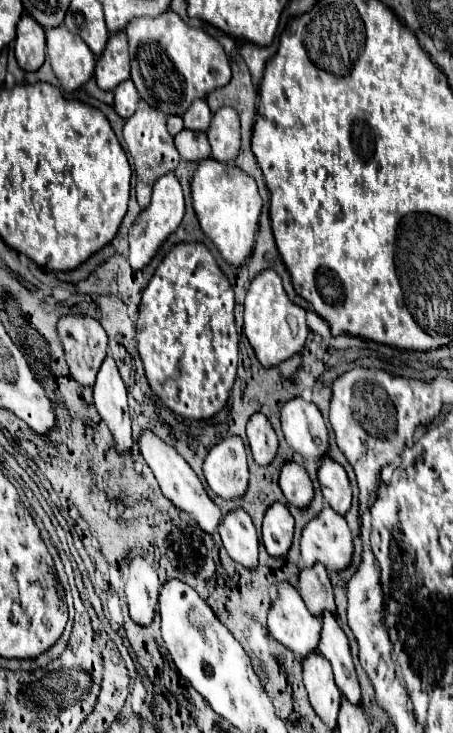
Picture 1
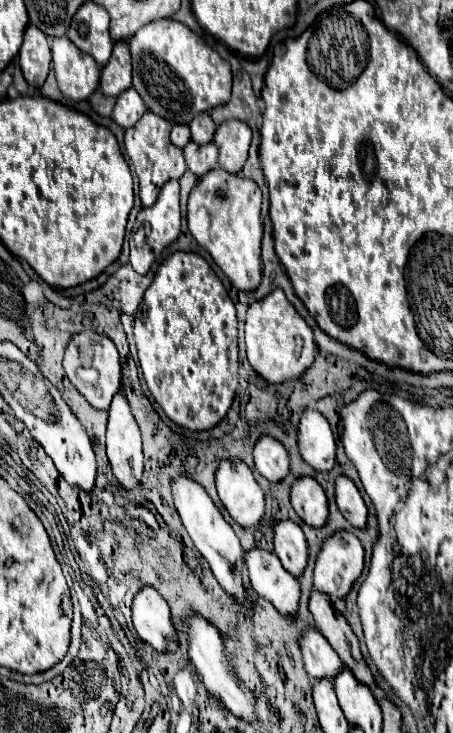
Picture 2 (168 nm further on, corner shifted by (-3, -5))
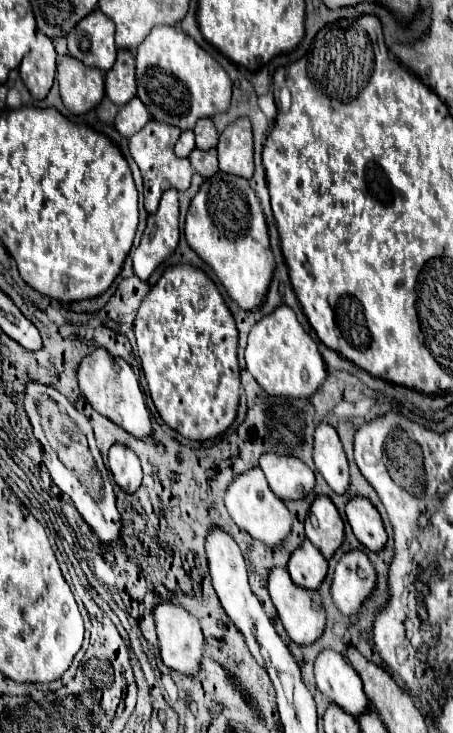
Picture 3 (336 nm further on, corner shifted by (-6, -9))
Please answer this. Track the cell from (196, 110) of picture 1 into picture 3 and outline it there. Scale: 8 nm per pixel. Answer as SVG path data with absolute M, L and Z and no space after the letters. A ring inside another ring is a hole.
M211 118L199 120L195 124L193 132L195 132L195 138L197 138L197 148L201 148L201 150L211 150L219 142L219 132L217 132L217 128L215 128Z

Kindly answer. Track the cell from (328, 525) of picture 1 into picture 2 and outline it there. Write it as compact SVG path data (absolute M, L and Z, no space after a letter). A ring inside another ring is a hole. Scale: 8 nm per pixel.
M336 532L324 542L318 554L314 568L314 588L332 598L346 598L352 584L362 574L362 568L362 542L350 532Z

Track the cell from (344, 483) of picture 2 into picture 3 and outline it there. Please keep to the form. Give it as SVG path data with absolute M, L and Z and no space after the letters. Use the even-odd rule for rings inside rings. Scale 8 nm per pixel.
M353 496L347 504L347 520L353 528L353 534L367 550L381 550L387 542L387 534L381 522L377 508L363 496Z

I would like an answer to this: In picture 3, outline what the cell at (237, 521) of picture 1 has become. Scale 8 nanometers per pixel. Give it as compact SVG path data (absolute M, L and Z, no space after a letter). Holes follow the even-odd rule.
M271 568L269 580L267 580L267 590L269 590L271 602L277 608L277 614L279 614L279 618L281 618L281 622L283 622L283 626L285 626L285 630L293 642L311 644L323 634L325 610L323 610L319 594L315 590L295 586L285 568Z

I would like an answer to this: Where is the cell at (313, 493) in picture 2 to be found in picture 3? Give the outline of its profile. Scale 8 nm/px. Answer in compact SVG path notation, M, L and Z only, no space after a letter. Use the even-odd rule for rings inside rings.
M319 494L311 502L309 514L305 518L305 532L307 538L321 550L321 554L329 560L335 550L343 542L343 520L331 502L331 498Z

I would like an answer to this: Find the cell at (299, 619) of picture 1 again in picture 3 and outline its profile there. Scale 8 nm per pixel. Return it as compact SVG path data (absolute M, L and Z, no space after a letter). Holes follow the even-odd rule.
M335 650L319 652L315 660L315 682L317 688L351 716L359 716L369 704L363 692L363 684L355 668L343 654Z

